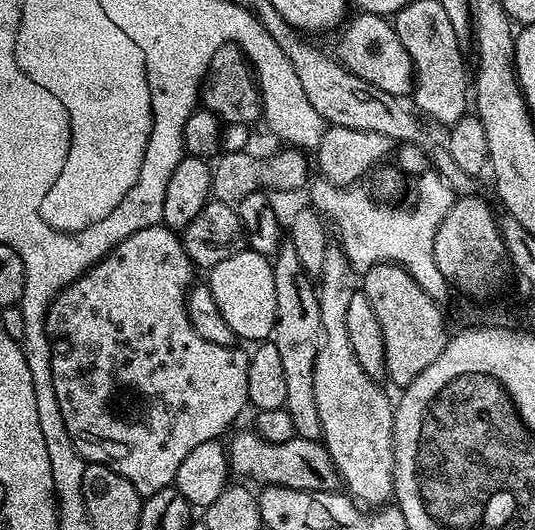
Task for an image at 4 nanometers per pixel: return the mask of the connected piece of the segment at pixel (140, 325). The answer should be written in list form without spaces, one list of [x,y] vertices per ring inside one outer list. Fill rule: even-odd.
[[[166,225],[146,227],[118,243],[101,262],[88,269],[80,279],[67,286],[47,311],[47,336],[51,339],[51,368],[53,369],[53,389],[57,393],[57,401],[61,405],[61,417],[65,417],[65,429],[69,429],[69,437],[73,437],[73,445],[83,454],[88,463],[103,463],[112,467],[121,477],[125,477],[137,489],[141,496],[148,497],[158,491],[170,488],[177,477],[177,469],[181,469],[181,461],[197,449],[197,445],[205,445],[205,441],[213,441],[222,436],[222,431],[242,413],[248,406],[249,393],[249,355],[238,346],[222,347],[213,345],[213,341],[205,341],[205,337],[197,334],[197,329],[189,321],[187,312],[187,292],[193,286],[191,278],[197,274],[191,258],[185,253],[182,238]]]

